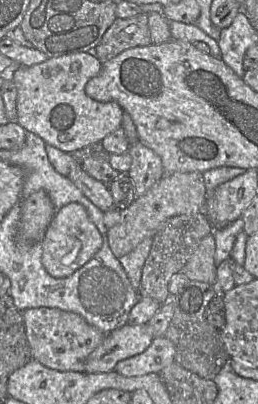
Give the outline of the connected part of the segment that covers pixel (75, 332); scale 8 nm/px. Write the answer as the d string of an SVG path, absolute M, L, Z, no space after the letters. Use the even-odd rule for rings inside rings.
M59 308L26 309L22 311L22 318L32 358L47 368L61 372L84 372L88 356L106 335L79 314Z

